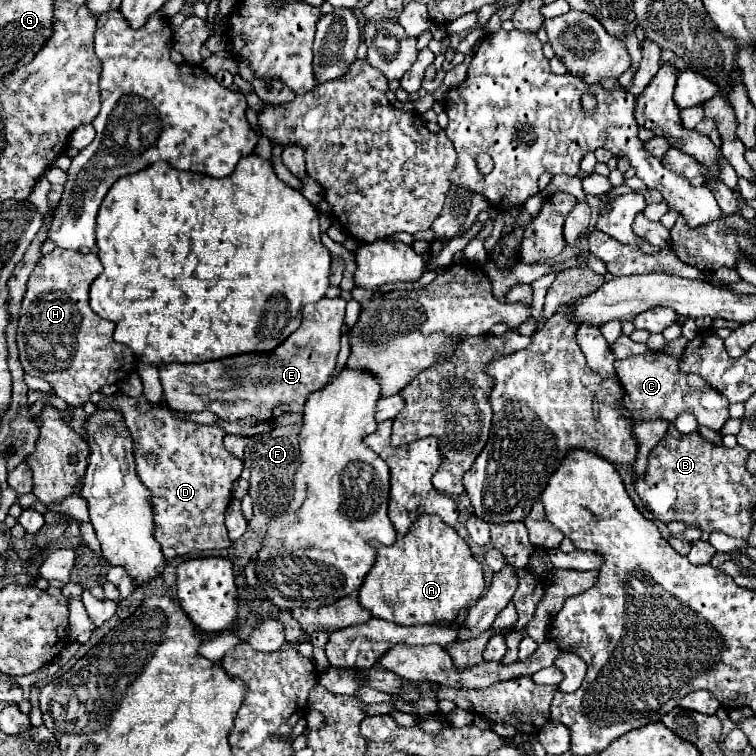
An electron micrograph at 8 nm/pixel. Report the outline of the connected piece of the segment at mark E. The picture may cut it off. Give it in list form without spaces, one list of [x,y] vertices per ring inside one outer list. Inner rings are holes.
[[[322,298],[316,304],[302,308],[300,328],[284,340],[272,354],[240,354],[204,364],[164,364],[160,380],[164,400],[172,410],[202,412],[208,410],[226,422],[254,416],[264,422],[272,414],[278,418],[284,412],[302,412],[308,394],[324,388],[340,352],[340,328],[344,322],[346,300]]]

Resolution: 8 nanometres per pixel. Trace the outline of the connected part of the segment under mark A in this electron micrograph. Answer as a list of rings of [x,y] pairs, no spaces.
[[[420,514],[406,536],[400,536],[392,546],[384,546],[380,542],[370,542],[376,548],[376,562],[368,572],[362,588],[360,588],[360,604],[372,612],[374,618],[390,620],[402,626],[412,624],[434,624],[440,620],[456,620],[458,612],[474,604],[484,592],[484,576],[482,564],[472,556],[472,550],[456,534],[456,530],[444,524],[438,516]]]

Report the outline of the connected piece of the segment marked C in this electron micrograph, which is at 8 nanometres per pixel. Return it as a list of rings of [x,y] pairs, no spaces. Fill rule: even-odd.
[[[646,352],[642,356],[632,356],[614,362],[616,376],[624,388],[624,408],[632,412],[634,420],[668,420],[674,422],[680,412],[690,412],[696,416],[698,424],[712,430],[720,430],[728,420],[728,400],[720,396],[708,382],[700,376],[684,374],[680,370],[680,360],[666,352]]]

